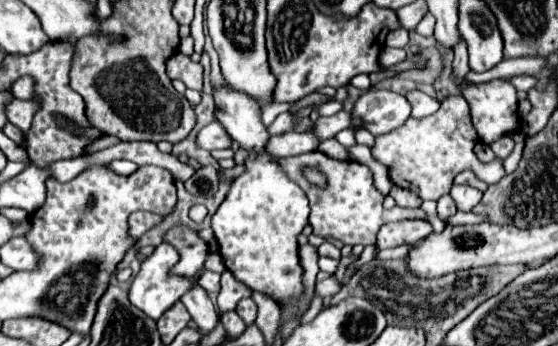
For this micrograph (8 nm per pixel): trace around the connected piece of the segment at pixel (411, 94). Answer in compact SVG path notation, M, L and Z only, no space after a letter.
M408 90L408 92L406 92L406 98L408 98L410 104L412 104L412 116L414 116L414 118L430 116L430 114L434 114L434 112L438 110L438 106L440 106L440 102L438 102L436 98L432 98L432 96L428 96L428 94L420 92L420 90Z

